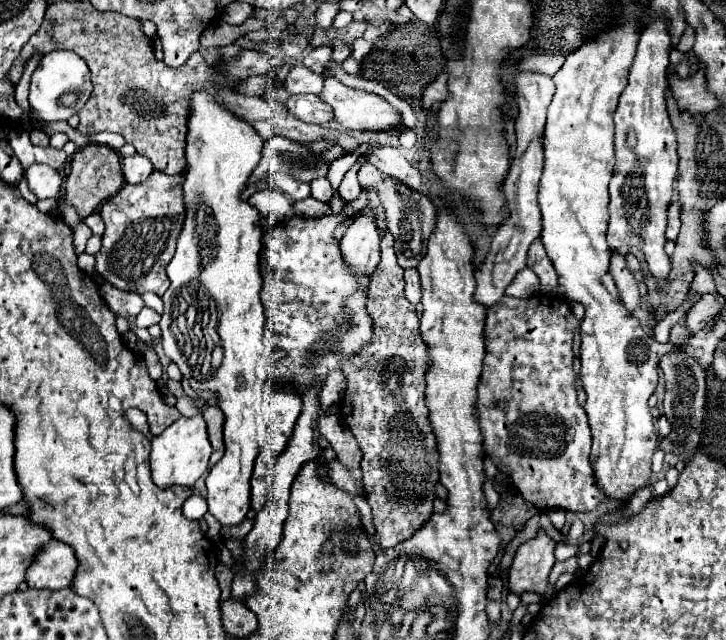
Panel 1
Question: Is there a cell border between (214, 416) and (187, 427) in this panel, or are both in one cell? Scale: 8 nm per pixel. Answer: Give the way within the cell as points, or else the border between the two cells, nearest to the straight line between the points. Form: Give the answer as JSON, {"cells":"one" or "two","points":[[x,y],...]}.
{"cells":"two","points":[[199,414],[203,415],[206,418],[208,439],[211,443],[211,446],[213,447],[213,453],[211,454],[209,460],[210,467]]}

